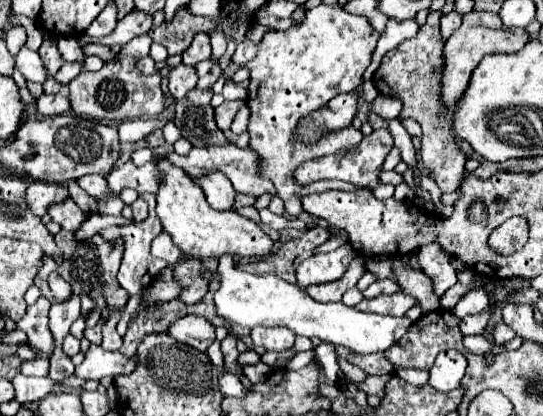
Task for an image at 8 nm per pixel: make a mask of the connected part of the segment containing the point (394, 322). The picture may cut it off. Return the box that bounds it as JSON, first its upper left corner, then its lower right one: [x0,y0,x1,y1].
[214,255,410,353]

